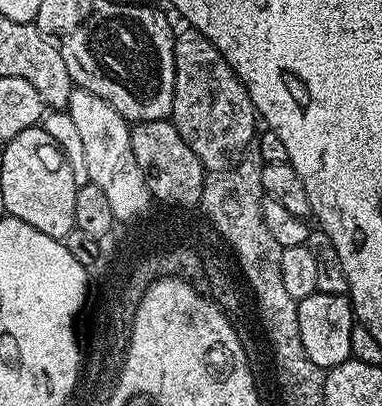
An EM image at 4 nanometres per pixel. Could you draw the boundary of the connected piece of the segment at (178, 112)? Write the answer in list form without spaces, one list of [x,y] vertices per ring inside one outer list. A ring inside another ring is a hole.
[[[184,28],[181,34],[179,31],[175,35],[175,40],[176,75],[170,120],[178,128],[178,136],[190,144],[194,156],[198,156],[205,171],[227,170],[233,159],[247,151],[257,137],[256,105],[250,100],[248,90],[234,68],[230,68],[222,52],[218,52],[218,48],[214,48],[214,44],[210,44],[202,32]]]

